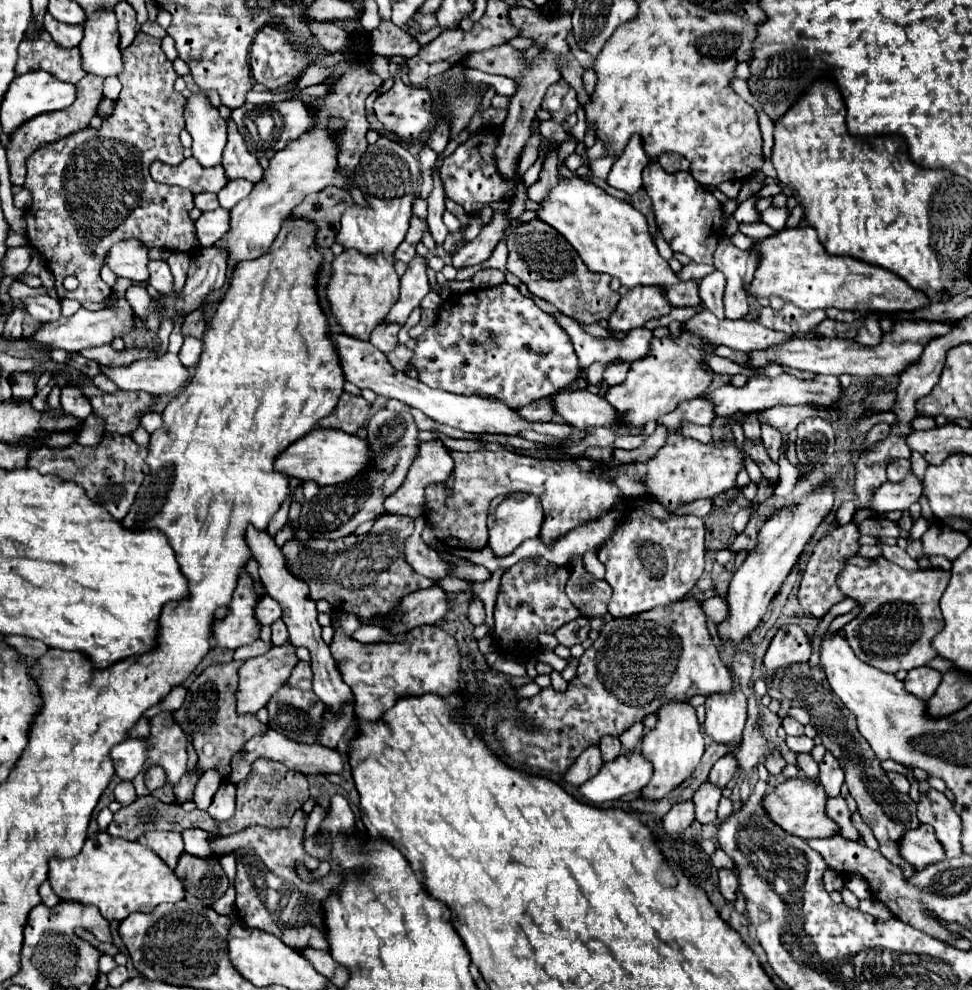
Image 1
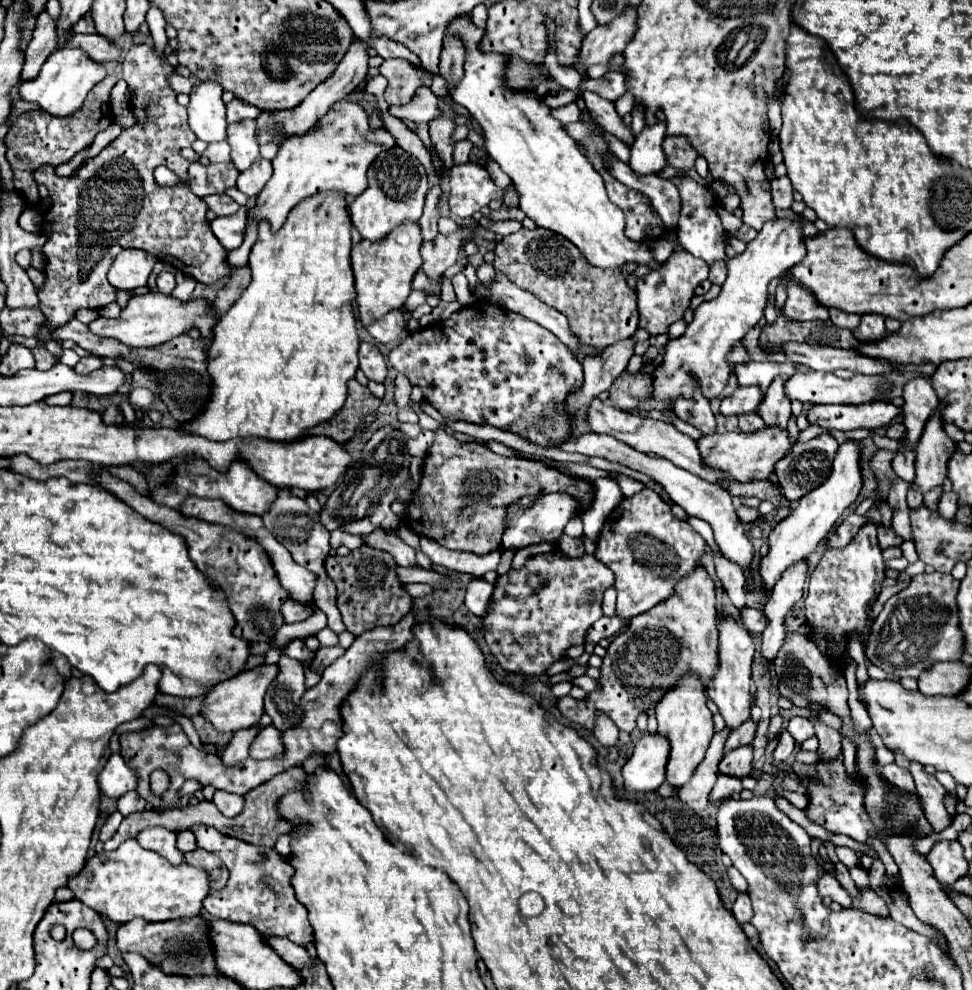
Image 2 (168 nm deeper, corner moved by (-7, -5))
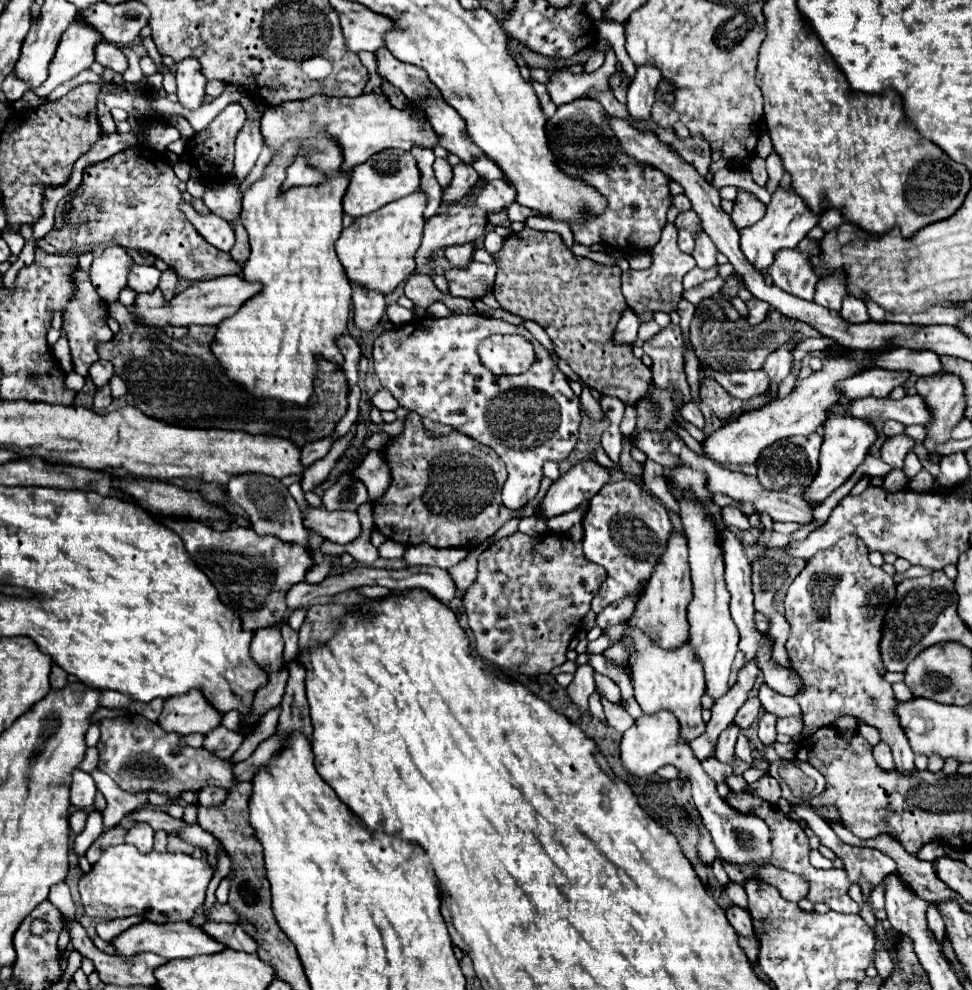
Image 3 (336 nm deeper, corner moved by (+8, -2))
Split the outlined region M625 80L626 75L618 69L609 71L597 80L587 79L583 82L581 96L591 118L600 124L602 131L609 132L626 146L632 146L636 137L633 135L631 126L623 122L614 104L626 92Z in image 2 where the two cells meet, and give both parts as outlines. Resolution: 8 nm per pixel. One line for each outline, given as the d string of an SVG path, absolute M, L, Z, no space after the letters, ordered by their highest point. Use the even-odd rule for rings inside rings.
M615 69L597 80L587 79L581 85L582 93L592 92L598 94L600 98L609 100L609 102L617 102L626 92L625 80L626 75Z
M587 91L582 93L581 96L591 118L594 118L595 122L600 124L602 131L609 132L609 134L624 142L626 146L632 146L636 137L633 135L631 126L625 124L623 118L617 113L614 102L609 102L609 100L600 98L598 94Z

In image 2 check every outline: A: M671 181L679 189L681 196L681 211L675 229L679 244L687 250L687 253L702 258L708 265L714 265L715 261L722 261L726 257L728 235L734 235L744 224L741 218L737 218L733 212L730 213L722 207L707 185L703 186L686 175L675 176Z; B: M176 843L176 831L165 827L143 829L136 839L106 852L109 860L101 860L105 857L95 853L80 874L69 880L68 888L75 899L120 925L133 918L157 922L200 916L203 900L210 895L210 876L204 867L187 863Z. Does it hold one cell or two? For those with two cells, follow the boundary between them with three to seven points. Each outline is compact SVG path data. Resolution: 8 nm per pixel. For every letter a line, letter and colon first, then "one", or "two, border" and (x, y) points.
A: two, border (717, 201), (713, 207), (720, 218), (720, 224), (728, 234)
B: two, border (136, 838), (143, 847), (156, 851), (172, 864), (185, 860)

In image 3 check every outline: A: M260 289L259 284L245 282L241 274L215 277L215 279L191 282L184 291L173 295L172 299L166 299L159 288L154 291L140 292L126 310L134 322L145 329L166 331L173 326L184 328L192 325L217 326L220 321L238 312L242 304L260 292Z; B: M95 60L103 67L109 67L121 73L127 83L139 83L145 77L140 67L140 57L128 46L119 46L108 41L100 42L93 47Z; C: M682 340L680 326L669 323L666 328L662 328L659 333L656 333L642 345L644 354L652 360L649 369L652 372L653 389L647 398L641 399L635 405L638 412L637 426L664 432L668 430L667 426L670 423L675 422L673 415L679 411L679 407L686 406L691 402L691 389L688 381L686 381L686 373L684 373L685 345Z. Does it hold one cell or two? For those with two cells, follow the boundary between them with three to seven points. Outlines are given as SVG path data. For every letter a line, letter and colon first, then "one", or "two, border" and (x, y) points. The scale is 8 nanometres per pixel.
A: one
B: two, border (121, 47), (120, 50), (125, 56), (128, 65), (122, 73)
C: two, border (653, 386), (669, 389), (671, 391), (671, 398), (679, 406)

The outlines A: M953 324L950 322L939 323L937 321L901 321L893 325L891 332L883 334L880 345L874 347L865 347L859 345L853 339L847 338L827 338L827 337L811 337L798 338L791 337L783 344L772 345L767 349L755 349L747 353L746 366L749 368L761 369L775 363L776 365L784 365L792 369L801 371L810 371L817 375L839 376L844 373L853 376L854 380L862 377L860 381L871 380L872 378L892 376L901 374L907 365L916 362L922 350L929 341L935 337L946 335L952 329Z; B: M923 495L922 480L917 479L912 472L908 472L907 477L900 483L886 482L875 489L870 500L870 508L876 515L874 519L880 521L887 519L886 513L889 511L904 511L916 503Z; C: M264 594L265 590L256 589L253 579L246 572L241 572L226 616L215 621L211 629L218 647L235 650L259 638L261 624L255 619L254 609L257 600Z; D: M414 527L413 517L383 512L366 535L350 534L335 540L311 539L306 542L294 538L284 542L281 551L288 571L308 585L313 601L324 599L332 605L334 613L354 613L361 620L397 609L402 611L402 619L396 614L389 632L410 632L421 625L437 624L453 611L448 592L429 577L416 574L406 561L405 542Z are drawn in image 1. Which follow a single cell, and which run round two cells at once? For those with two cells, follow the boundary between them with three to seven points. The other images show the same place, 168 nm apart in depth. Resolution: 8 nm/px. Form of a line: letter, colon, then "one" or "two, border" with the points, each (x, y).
A: one
B: one
C: one
D: two, border (434, 584), (410, 592), (399, 602), (397, 609)

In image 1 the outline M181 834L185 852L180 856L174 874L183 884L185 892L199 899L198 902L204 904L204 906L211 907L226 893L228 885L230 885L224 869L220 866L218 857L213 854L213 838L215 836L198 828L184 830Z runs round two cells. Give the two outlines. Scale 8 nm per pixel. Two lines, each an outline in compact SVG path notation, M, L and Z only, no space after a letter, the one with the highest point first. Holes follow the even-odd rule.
M198 828L187 829L181 832L185 852L199 858L215 858L213 854L214 834Z
M183 852L174 874L184 886L185 892L199 899L199 903L211 907L228 889L228 877L220 866L218 857L199 858Z

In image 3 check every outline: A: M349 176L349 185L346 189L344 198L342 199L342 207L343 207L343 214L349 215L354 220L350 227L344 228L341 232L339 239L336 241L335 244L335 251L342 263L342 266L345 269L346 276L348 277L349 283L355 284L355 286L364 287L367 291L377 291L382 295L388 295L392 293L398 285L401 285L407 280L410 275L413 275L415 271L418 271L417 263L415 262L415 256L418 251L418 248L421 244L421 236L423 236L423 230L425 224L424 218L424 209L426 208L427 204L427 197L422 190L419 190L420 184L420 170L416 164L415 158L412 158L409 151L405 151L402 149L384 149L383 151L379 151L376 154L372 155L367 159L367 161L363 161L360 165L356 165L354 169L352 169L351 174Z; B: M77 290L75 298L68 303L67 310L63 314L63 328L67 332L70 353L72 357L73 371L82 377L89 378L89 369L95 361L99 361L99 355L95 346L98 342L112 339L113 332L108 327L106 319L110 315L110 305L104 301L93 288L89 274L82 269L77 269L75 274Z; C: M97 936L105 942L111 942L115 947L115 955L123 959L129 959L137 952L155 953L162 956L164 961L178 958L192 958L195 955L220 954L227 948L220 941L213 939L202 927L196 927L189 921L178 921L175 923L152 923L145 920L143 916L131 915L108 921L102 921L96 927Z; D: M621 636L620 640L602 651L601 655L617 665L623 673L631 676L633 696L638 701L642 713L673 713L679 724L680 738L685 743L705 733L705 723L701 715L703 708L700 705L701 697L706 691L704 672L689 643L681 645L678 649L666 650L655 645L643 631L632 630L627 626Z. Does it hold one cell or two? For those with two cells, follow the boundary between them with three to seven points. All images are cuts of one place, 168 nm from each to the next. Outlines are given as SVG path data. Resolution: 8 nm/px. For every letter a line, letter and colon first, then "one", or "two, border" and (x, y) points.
A: two, border (418, 190), (391, 200), (378, 209), (354, 219)
B: one
C: two, border (144, 921), (130, 926), (110, 941)
D: two, border (621, 638), (630, 649), (629, 667), (631, 675)

